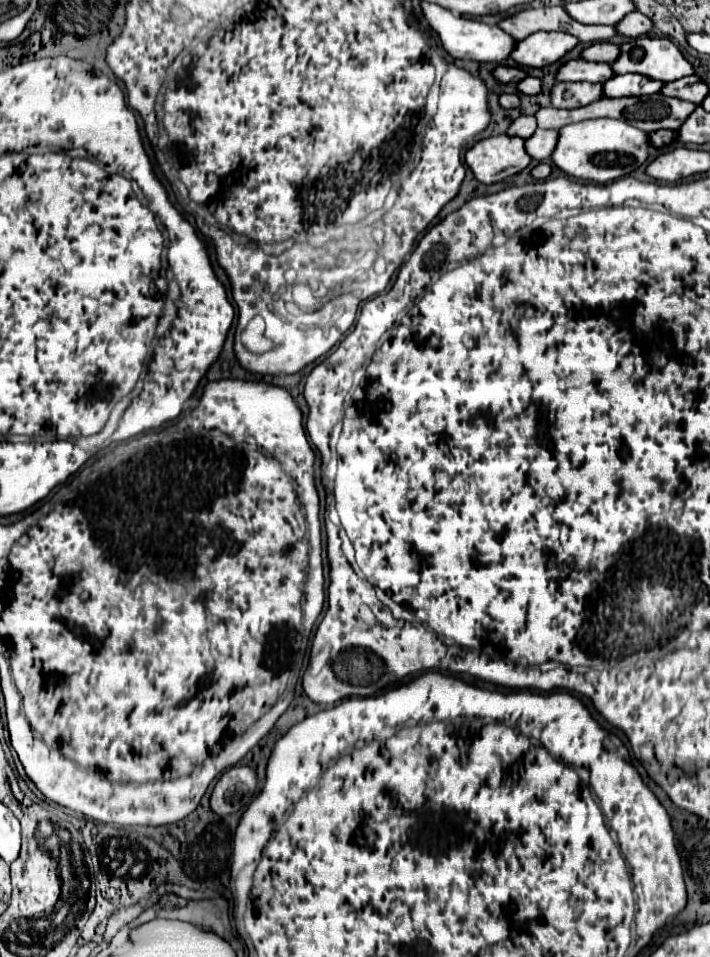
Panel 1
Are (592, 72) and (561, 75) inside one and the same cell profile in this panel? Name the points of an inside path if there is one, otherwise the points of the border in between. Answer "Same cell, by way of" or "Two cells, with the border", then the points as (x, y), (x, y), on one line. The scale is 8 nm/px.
Same cell, by way of (580, 66)

